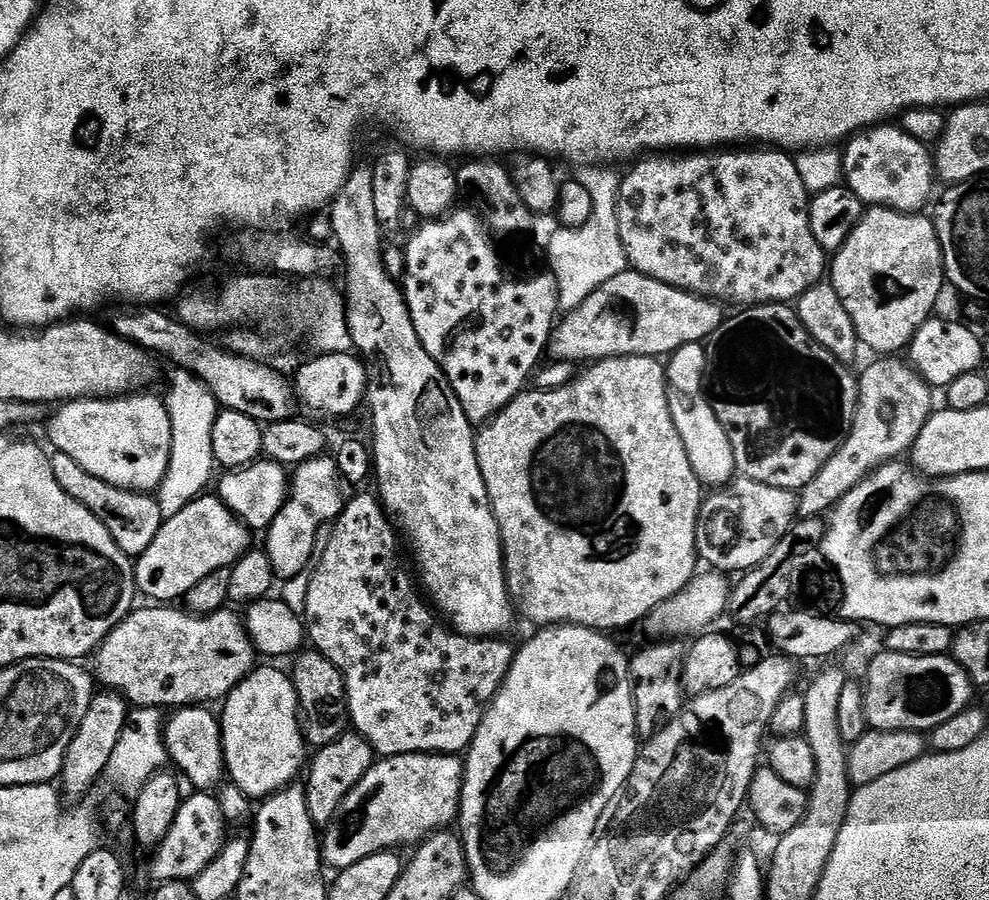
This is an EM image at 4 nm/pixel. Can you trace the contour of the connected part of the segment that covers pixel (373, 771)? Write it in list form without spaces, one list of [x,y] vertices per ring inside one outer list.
[[[415,752],[401,756],[389,756],[375,761],[368,773],[344,801],[331,824],[327,825],[322,836],[322,860],[325,865],[333,864],[336,870],[354,866],[362,858],[379,852],[400,850],[403,844],[419,845],[433,834],[439,833],[448,823],[460,815],[460,789],[462,780],[459,775],[448,772],[449,757],[435,752]]]

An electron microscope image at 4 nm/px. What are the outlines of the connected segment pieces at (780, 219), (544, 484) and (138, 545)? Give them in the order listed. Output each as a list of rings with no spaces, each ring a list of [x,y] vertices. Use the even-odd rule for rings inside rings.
[[[728,150],[725,156],[712,156],[716,154],[684,154],[681,160],[675,160],[675,155],[672,154],[656,154],[653,160],[644,160],[632,173],[629,174],[625,180],[621,179],[618,184],[618,203],[616,206],[616,217],[620,223],[620,237],[624,243],[624,249],[628,255],[628,263],[637,272],[641,272],[644,276],[654,278],[658,282],[668,284],[672,288],[681,288],[684,292],[691,292],[701,298],[715,298],[717,301],[725,302],[732,296],[732,300],[736,306],[755,306],[758,304],[782,304],[785,302],[796,302],[803,295],[804,292],[811,290],[816,284],[821,283],[826,276],[826,253],[822,246],[818,246],[818,242],[814,238],[814,234],[810,230],[810,218],[808,217],[808,205],[810,203],[810,193],[804,189],[802,178],[796,169],[795,159],[787,151],[784,150],[760,150],[764,152],[736,152],[740,150]]]
[[[617,356],[614,360],[602,360],[591,365],[592,368],[585,376],[577,375],[571,383],[565,384],[561,388],[551,390],[531,390],[511,400],[504,407],[504,411],[499,413],[483,429],[484,433],[476,436],[476,457],[480,463],[480,473],[484,479],[484,485],[488,491],[488,499],[492,502],[492,513],[496,516],[496,524],[500,528],[500,543],[504,550],[504,578],[508,581],[508,594],[514,605],[515,611],[520,612],[535,626],[555,626],[558,624],[577,624],[583,628],[595,628],[597,630],[612,630],[608,628],[628,628],[631,624],[639,625],[648,612],[654,610],[664,599],[678,594],[688,584],[698,572],[698,557],[696,555],[696,523],[700,517],[700,506],[702,503],[702,485],[700,480],[694,474],[690,466],[690,458],[686,458],[686,450],[682,446],[682,438],[678,438],[678,430],[672,421],[670,406],[668,405],[668,378],[666,368],[657,357],[654,356]]]
[[[56,452],[51,461],[54,478],[58,478],[58,486],[62,486],[62,490],[66,490],[70,498],[86,506],[86,510],[90,510],[98,517],[106,526],[106,530],[110,530],[114,542],[127,556],[141,556],[150,546],[150,542],[154,542],[162,517],[160,505],[151,495],[123,492],[120,488],[110,487],[94,478],[92,474],[86,474],[86,470],[82,470],[72,458],[61,452]]]

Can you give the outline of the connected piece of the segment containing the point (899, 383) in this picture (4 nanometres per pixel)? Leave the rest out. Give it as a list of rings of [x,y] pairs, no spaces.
[[[876,358],[876,361],[864,373],[859,373],[858,383],[860,397],[856,403],[856,417],[852,423],[852,429],[844,437],[840,449],[828,459],[826,466],[822,466],[821,472],[828,472],[828,488],[816,488],[816,492],[812,492],[812,496],[808,496],[808,508],[820,508],[820,500],[824,500],[824,504],[833,506],[839,504],[851,488],[857,488],[877,468],[903,457],[900,455],[903,452],[905,455],[916,443],[920,431],[924,429],[924,424],[934,411],[933,389],[920,377],[919,372],[912,367],[911,363],[904,361],[903,364],[900,358]]]

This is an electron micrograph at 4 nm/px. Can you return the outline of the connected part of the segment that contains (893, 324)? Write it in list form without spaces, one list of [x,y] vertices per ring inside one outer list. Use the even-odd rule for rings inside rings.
[[[872,206],[865,211],[864,216],[860,219],[860,224],[848,235],[848,240],[840,251],[835,253],[833,262],[830,264],[830,283],[838,293],[843,294],[843,302],[846,310],[849,311],[850,318],[854,322],[854,330],[857,332],[859,343],[866,349],[873,348],[876,354],[900,354],[900,351],[907,349],[911,345],[912,339],[916,337],[916,332],[927,322],[933,315],[936,303],[940,300],[940,291],[946,288],[946,277],[944,275],[944,255],[940,249],[940,239],[936,233],[935,223],[931,219],[927,220],[927,215],[913,214],[911,212],[895,212],[892,208],[882,208]]]

